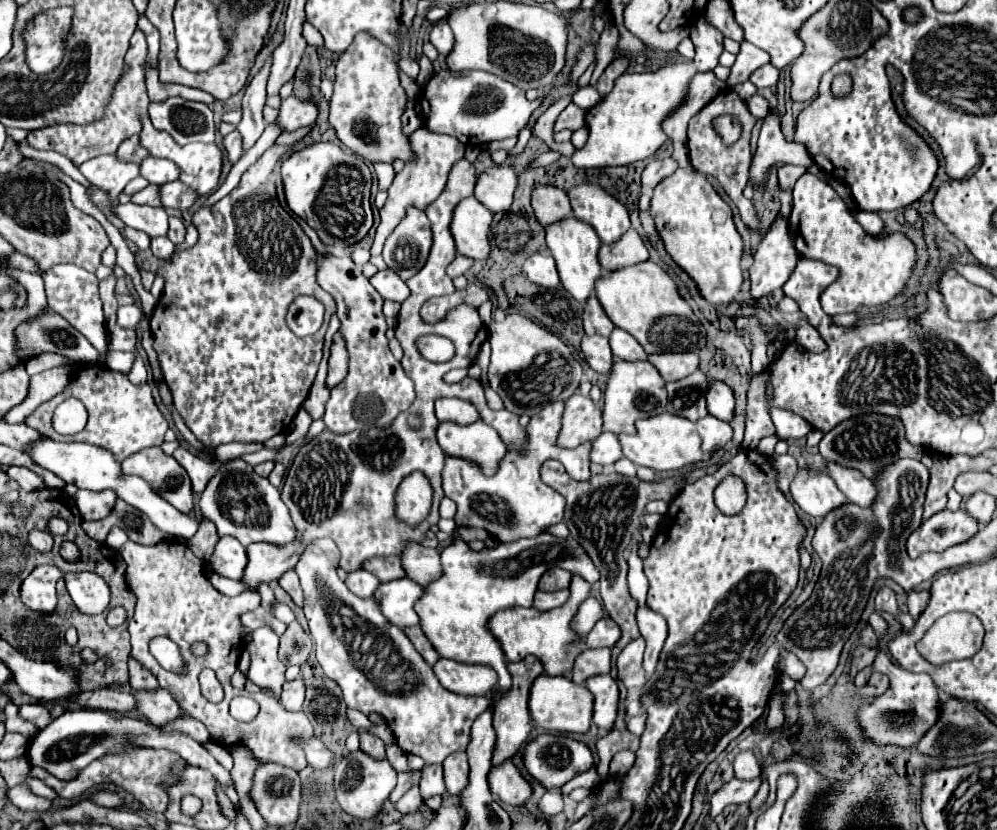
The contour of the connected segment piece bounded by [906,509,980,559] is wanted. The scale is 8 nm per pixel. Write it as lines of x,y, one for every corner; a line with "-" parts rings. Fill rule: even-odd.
944,509
930,519
922,521
922,525
908,537
906,551
910,559
916,559
924,551
944,551
952,545
964,543
972,539
980,531
980,523
964,511

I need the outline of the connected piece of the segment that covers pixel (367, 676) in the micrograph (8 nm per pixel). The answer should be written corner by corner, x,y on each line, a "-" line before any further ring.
316,539
304,547
294,571
300,577
300,585
304,591
304,615
308,619
310,635
314,639
316,659
324,673
340,685
346,707
358,709
364,715
382,715
392,729
400,749
422,757
426,763
442,763
450,753
466,751
466,745
470,741
470,725
474,723
474,717
488,709
488,699
476,695
456,695
444,689
440,681
436,681
434,673
430,673
430,665
426,665
426,661
410,645
410,639
402,633
402,629
392,625
380,613
378,603
374,599
356,597
346,589
344,581
336,575
338,559
340,553
334,541

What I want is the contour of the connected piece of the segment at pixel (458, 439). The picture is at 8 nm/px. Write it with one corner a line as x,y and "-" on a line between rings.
482,421
466,427
456,423
440,423
438,445
448,457
462,457
476,463
486,477
496,473
498,463
506,453
506,443
502,437

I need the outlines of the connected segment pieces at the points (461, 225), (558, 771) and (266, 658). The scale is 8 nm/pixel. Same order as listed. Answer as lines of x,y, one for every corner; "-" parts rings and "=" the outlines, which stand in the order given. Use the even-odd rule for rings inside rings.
474,197
462,199
454,207
450,231
456,243
456,251
470,259
486,259
490,253
490,223
492,211
488,211
=
538,735
534,741
530,741
526,747
524,747
524,753
522,753
522,761
524,761
524,767
526,771
546,789
552,789
552,787
562,787
564,783
568,783
576,773
582,773
586,771
588,767
594,765
594,757
592,757
592,751
588,749
586,743
578,741
578,739
572,739
568,735
=
264,625
254,631
252,643
248,645
252,665
248,669
248,679
260,687
268,687
274,691
276,699
280,697
280,689
284,679
284,663
278,659
278,635
270,625

